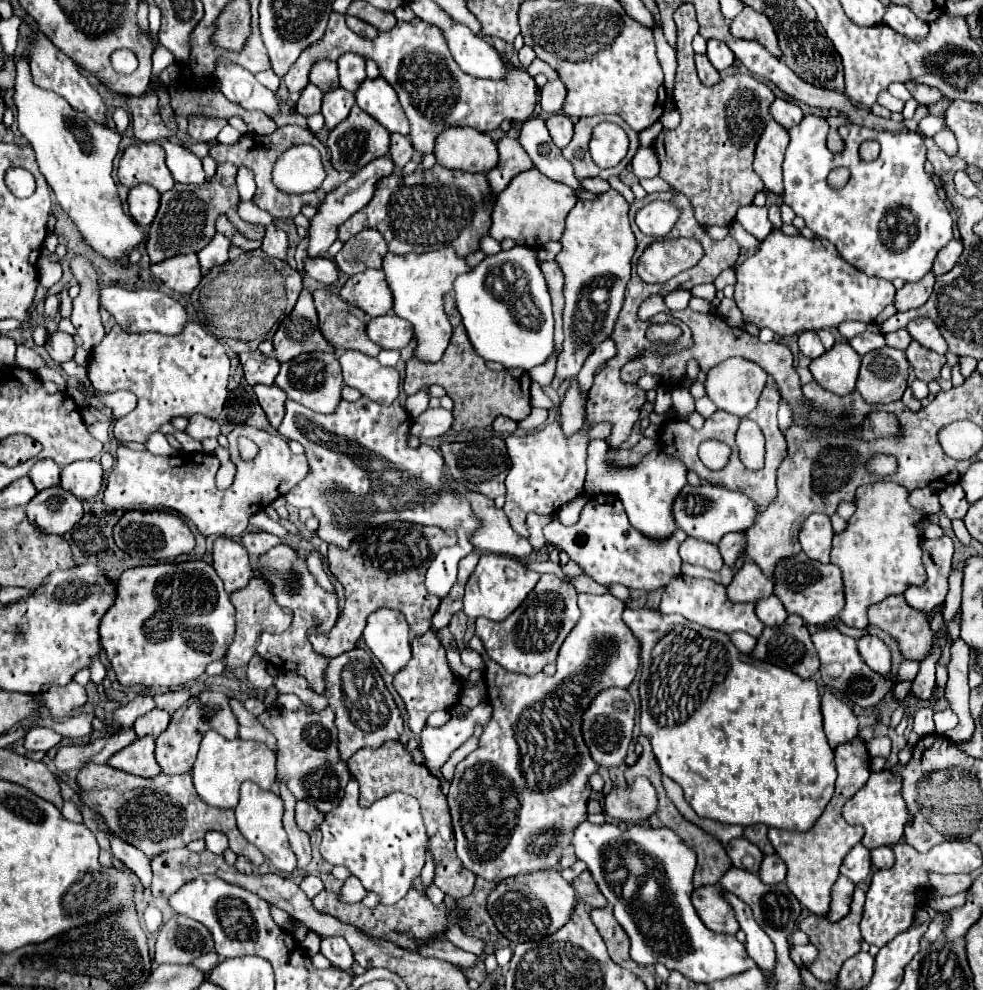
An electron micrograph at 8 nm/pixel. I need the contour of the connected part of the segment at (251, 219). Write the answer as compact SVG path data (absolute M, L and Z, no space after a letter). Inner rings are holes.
M252 201L250 203L240 203L240 219L246 221L246 223L252 223L252 225L262 225L262 227L268 227L272 223L272 217L266 213L266 211L260 211Z

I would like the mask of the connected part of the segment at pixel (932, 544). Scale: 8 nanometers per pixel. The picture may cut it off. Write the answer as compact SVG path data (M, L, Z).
M946 535L940 539L922 539L922 551L928 581L926 585L922 585L922 589L908 589L904 593L904 599L912 609L928 615L946 599L954 545L952 539Z

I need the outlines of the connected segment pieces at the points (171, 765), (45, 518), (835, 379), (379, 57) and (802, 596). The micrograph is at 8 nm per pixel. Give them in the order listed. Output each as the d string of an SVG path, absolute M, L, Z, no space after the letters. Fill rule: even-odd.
M216 691L198 693L198 695L190 697L190 703L186 705L186 709L182 705L172 715L172 721L170 721L168 729L162 735L158 735L158 739L156 739L156 761L162 769L162 773L164 775L188 773L194 765L200 739L210 729L218 731L226 739L236 739L238 737L238 721L236 721L236 715L230 709L230 699L224 693L216 693Z
M50 487L30 499L26 513L42 531L64 535L82 519L82 501L62 487Z
M836 343L822 357L812 359L808 369L820 387L836 395L848 395L858 379L860 355L848 343Z
M332 13L324 39L312 43L300 53L290 73L286 75L286 87L290 91L300 93L308 85L308 73L316 61L336 61L342 53L350 51L362 55L364 59L372 57L378 63L382 77L394 87L394 91L400 97L400 105L410 121L410 137L414 149L420 155L432 153L434 139L448 127L468 125L476 131L486 133L496 129L504 119L526 121L532 115L538 101L538 87L534 79L522 67L512 65L506 57L502 57L506 77L500 81L478 79L468 73L462 73L456 61L450 57L446 41L442 41L442 33L438 33L438 29L434 29L432 25L426 25L422 19L416 19L414 23L398 21L394 29L380 33L380 37L374 41L368 41L348 29L342 13Z
M802 551L778 561L774 569L774 595L788 613L798 613L810 625L826 625L844 609L844 585L840 569L832 563L808 559Z

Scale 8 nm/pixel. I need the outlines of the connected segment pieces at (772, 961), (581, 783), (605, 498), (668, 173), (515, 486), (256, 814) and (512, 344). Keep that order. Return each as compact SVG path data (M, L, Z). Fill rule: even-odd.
M726 893L726 899L730 901L732 909L736 911L736 919L740 923L740 929L746 933L746 951L754 959L754 963L762 971L774 971L776 967L776 953L774 953L774 943L770 937L762 931L762 927L754 921L750 907L740 901L738 897Z
M580 593L578 607L582 617L564 639L552 677L546 677L544 673L534 677L510 673L486 655L484 645L476 635L468 643L486 663L484 683L488 689L488 703L492 705L492 717L484 725L480 747L456 765L448 793L448 807L456 837L456 853L462 865L474 875L494 883L518 873L558 867L562 851L572 845L574 829L586 821L586 803L592 793L588 779L598 771L582 737L582 715L600 691L610 687L626 689L638 671L640 643L622 621L624 603L610 593Z
M592 495L584 505L576 525L566 527L558 521L558 517L552 517L552 521L544 525L544 539L550 545L566 551L572 561L580 563L586 575L606 587L620 583L628 589L656 591L680 575L682 559L678 555L678 547L686 539L686 533L676 529L664 541L654 541L646 535L642 537L642 533L630 525L626 511L618 499L612 495Z
M682 5L674 15L678 27L676 57L678 69L674 77L674 103L682 113L676 129L662 129L654 141L660 159L660 177L676 191L690 197L694 216L701 225L728 227L738 207L752 203L754 195L764 189L762 179L752 169L754 145L762 133L762 125L770 119L774 93L768 85L750 75L728 75L714 87L700 83L694 67L692 39L698 35L696 13L692 5Z
M558 423L544 425L536 433L528 435L508 435L504 439L512 467L506 477L506 503L504 513L514 531L526 537L526 515L554 515L558 507L572 501L582 493L586 479L586 447L590 437L580 431L572 437L564 437Z
M246 781L240 789L240 803L236 807L236 819L238 819L238 829L240 833L252 843L256 845L268 859L270 863L284 871L284 873L292 873L296 869L296 855L288 843L288 835L282 827L282 799L272 793L272 791L262 791L256 783Z
M514 247L510 251L500 251L498 255L488 255L478 267L474 267L470 273L466 273L454 281L454 291L456 291L456 307L462 315L468 337L480 357L484 357L488 361L498 361L506 369L518 367L518 369L530 371L530 369L546 363L552 357L552 353L556 351L552 301L550 301L550 293L548 293L544 275L538 267L534 249Z

